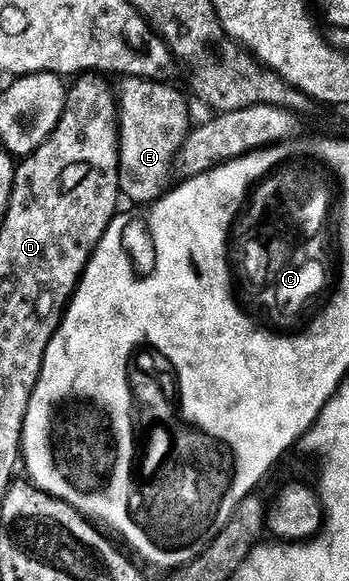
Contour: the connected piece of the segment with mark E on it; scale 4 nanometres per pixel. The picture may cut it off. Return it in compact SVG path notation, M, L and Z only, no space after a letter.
M129 78L122 81L122 97L119 96L120 107L120 180L121 196L132 202L147 207L159 201L165 193L175 188L181 181L186 181L196 177L198 174L209 171L210 168L218 166L212 156L204 159L201 165L192 166L192 161L188 156L193 155L194 149L191 144L194 129L192 131L192 121L196 127L201 127L211 121L214 113L206 102L197 99L190 100L180 89L175 89L174 84L169 82L158 82L141 80L139 78Z

